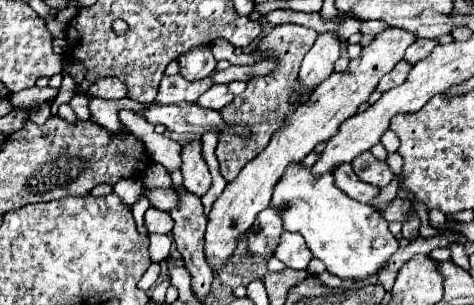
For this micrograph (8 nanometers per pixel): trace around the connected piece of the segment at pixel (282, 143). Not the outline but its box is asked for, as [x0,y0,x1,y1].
[206,27,416,271]

